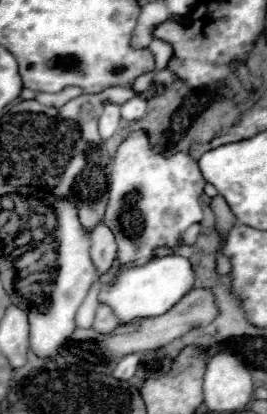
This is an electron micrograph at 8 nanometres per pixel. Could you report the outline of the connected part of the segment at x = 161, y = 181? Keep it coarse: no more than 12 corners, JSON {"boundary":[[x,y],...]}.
{"boundary":[[145,130],[113,156],[103,218],[117,268],[181,248],[203,220],[189,152]]}

